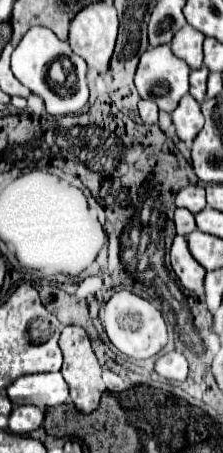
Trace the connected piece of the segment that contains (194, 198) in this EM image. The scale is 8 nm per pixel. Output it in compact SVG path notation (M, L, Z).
M187 186L177 194L177 206L189 208L193 214L203 210L207 206L205 202L205 188L203 186Z

